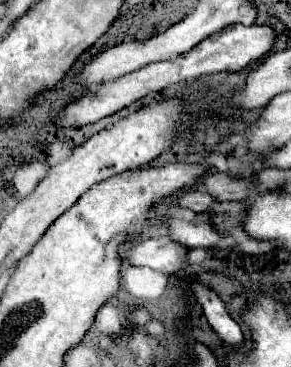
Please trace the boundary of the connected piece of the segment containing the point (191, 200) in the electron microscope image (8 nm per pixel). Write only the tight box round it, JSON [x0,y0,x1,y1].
[178,190,218,212]

